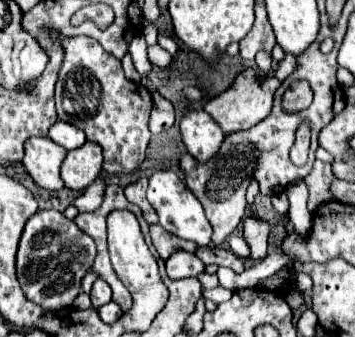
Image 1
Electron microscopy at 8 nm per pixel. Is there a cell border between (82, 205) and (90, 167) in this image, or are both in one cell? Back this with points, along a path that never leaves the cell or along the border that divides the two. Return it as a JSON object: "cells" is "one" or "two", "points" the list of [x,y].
{"cells":"two","points":[[81,192],[83,191],[83,189],[86,189],[88,186],[91,186],[100,176]]}

